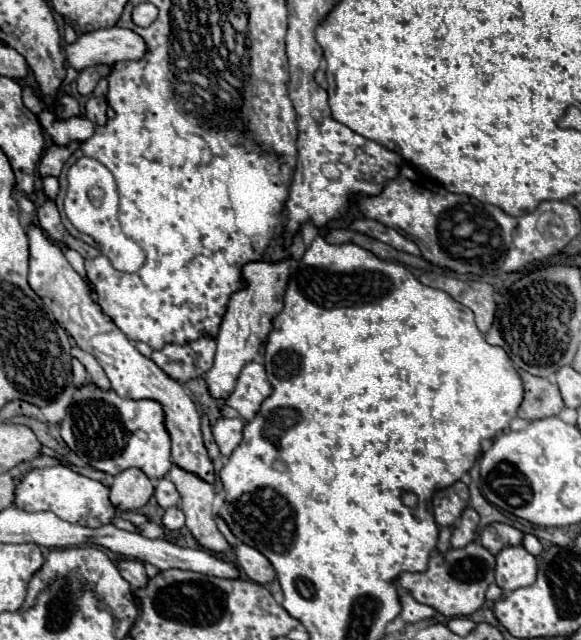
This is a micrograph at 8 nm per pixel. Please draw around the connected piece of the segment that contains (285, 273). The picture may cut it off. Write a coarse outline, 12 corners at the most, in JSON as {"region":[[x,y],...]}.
{"region":[[248,262],[204,374],[232,394],[284,308],[290,262]]}

